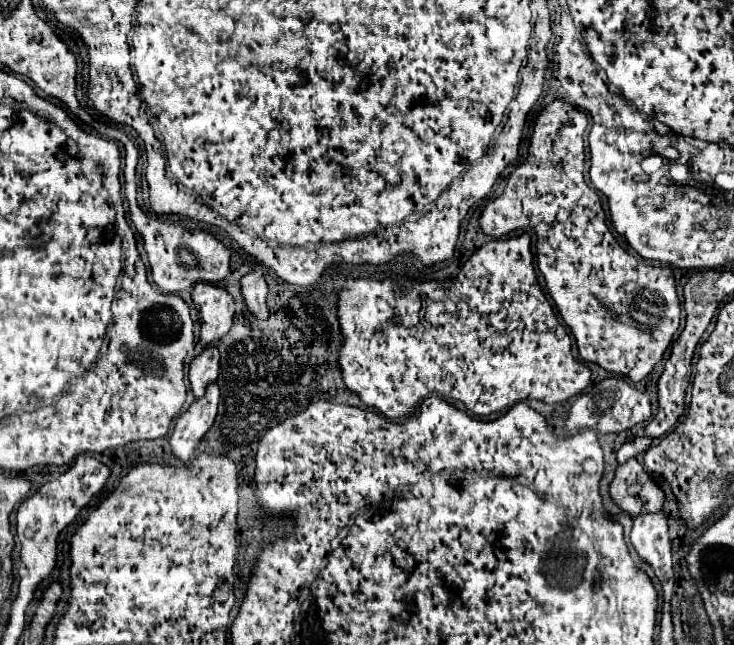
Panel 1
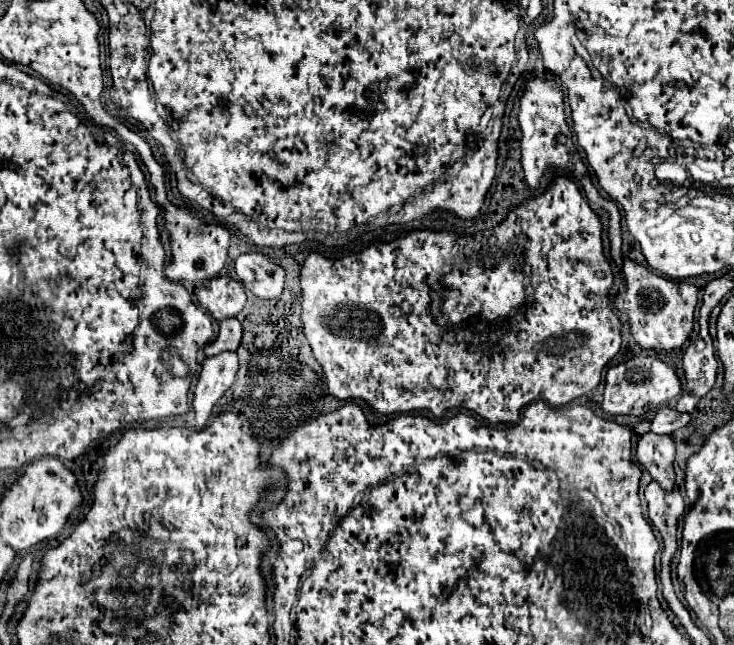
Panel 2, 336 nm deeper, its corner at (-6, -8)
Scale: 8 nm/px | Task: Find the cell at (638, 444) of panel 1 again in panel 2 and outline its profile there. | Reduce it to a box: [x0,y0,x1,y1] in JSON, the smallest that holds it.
[649,407,691,435]

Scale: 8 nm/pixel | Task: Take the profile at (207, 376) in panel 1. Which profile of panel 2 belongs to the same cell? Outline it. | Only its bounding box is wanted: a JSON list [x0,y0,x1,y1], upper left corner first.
[205,317,241,357]

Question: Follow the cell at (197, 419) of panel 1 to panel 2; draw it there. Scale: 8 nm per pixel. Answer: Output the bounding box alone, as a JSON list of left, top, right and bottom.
[193,353,237,429]

